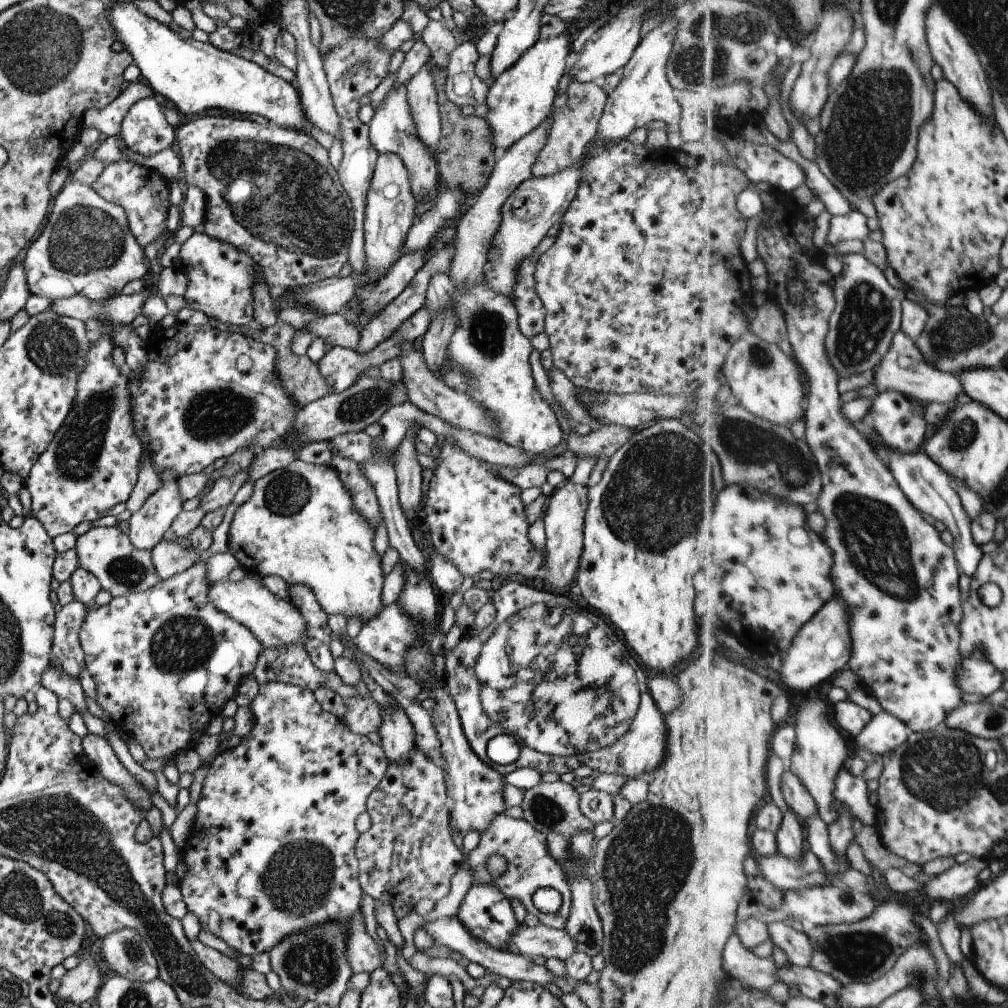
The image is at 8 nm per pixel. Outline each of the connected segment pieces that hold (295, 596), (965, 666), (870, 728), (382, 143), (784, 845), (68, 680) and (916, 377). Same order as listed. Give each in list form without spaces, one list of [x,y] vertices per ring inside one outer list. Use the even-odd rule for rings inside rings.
[[[302,583],[289,585],[285,601],[299,612],[300,618],[304,621],[302,646],[310,662],[323,673],[334,671],[334,659],[328,648],[331,635],[327,627],[326,615],[311,590]]]
[[[976,655],[962,661],[959,685],[963,693],[978,694],[982,699],[1003,688],[1005,676],[990,662]]]
[[[881,710],[873,716],[872,720],[864,727],[864,730],[853,738],[854,749],[861,748],[885,755],[895,751],[909,740],[909,728],[890,711]]]
[[[406,83],[399,85],[395,90],[391,87],[383,101],[374,109],[371,121],[366,124],[366,128],[368,129],[369,143],[377,155],[393,154],[401,160],[409,175],[410,192],[416,203],[426,199],[431,191],[439,188],[440,184],[437,180],[433,151],[425,149],[424,145],[421,145],[419,140],[416,140],[405,96]]]
[[[791,808],[785,812],[782,826],[776,833],[776,838],[779,854],[789,861],[802,860],[803,842],[805,842],[803,821]]]
[[[46,666],[46,670],[40,679],[40,687],[51,690],[59,699],[69,701],[73,707],[73,713],[82,715],[87,711],[85,698],[79,680],[63,675],[60,671]]]
[[[902,331],[895,334],[893,348],[883,358],[881,364],[871,367],[872,381],[879,392],[895,390],[918,399],[920,402],[933,402],[943,405],[955,403],[959,394],[964,394],[964,387],[959,376],[943,371],[934,366],[916,346],[916,342],[909,339]]]

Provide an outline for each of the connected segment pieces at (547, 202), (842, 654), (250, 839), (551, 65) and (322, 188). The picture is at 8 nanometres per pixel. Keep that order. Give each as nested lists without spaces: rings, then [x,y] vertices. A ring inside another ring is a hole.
[[[581,156],[574,164],[548,176],[527,178],[505,200],[500,211],[502,220],[497,233],[493,236],[491,250],[488,251],[486,264],[483,266],[482,280],[489,289],[512,298],[516,271],[520,263],[531,254],[541,239],[545,238],[547,230],[567,211],[577,194],[581,183],[580,169],[583,160]]]
[[[835,598],[799,632],[792,641],[792,646],[780,656],[782,667],[779,675],[787,687],[797,692],[808,692],[817,684],[829,680],[835,672],[843,673],[849,668],[854,646],[851,642],[850,616],[847,612],[845,602]]]
[[[268,681],[258,689],[258,694],[250,705],[253,718],[252,728],[240,743],[225,752],[218,752],[210,765],[201,786],[193,828],[183,850],[186,867],[184,878],[178,880],[178,888],[187,911],[194,914],[201,929],[209,931],[241,955],[249,957],[257,953],[268,953],[285,936],[305,929],[310,925],[321,925],[325,921],[339,921],[346,924],[346,960],[353,973],[371,973],[383,965],[384,948],[366,934],[360,914],[361,890],[358,884],[358,861],[355,857],[355,842],[360,836],[355,829],[355,820],[366,810],[369,794],[379,784],[387,771],[388,762],[383,750],[369,742],[366,735],[353,733],[339,716],[324,712],[314,700],[311,691],[288,684]]]
[[[563,32],[555,37],[547,39],[539,39],[526,52],[523,52],[519,59],[509,66],[504,72],[501,72],[493,79],[493,84],[489,86],[486,92],[487,114],[485,120],[490,127],[492,133],[492,142],[494,143],[495,151],[498,154],[505,151],[514,144],[540,126],[547,118],[552,110],[552,103],[555,99],[555,91],[557,83],[563,72],[565,72],[565,57],[571,52],[571,40],[569,36]]]
[[[199,116],[195,120],[189,120],[185,124],[175,126],[174,150],[180,159],[181,175],[188,184],[201,190],[205,198],[205,217],[203,218],[203,233],[211,239],[227,244],[235,251],[245,254],[262,271],[267,289],[272,294],[283,294],[290,289],[323,281],[330,277],[338,277],[345,272],[347,244],[350,240],[353,220],[350,216],[351,206],[336,176],[336,170],[328,162],[327,151],[315,140],[305,133],[287,126],[275,125],[269,122],[267,125],[259,125],[247,118],[231,118],[231,116]]]

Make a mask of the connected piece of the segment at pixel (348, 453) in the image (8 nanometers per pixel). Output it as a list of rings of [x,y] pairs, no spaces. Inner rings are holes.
[[[363,431],[345,433],[344,436],[332,437],[327,442],[333,455],[343,455],[345,459],[357,463],[369,460],[374,451],[371,438]]]

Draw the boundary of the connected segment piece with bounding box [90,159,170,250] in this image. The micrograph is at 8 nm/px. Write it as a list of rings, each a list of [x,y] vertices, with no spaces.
[[[120,159],[105,165],[90,188],[100,198],[118,205],[124,211],[129,235],[143,250],[148,246],[164,246],[161,238],[168,232],[165,225],[166,210],[170,206],[168,185],[155,170]]]

